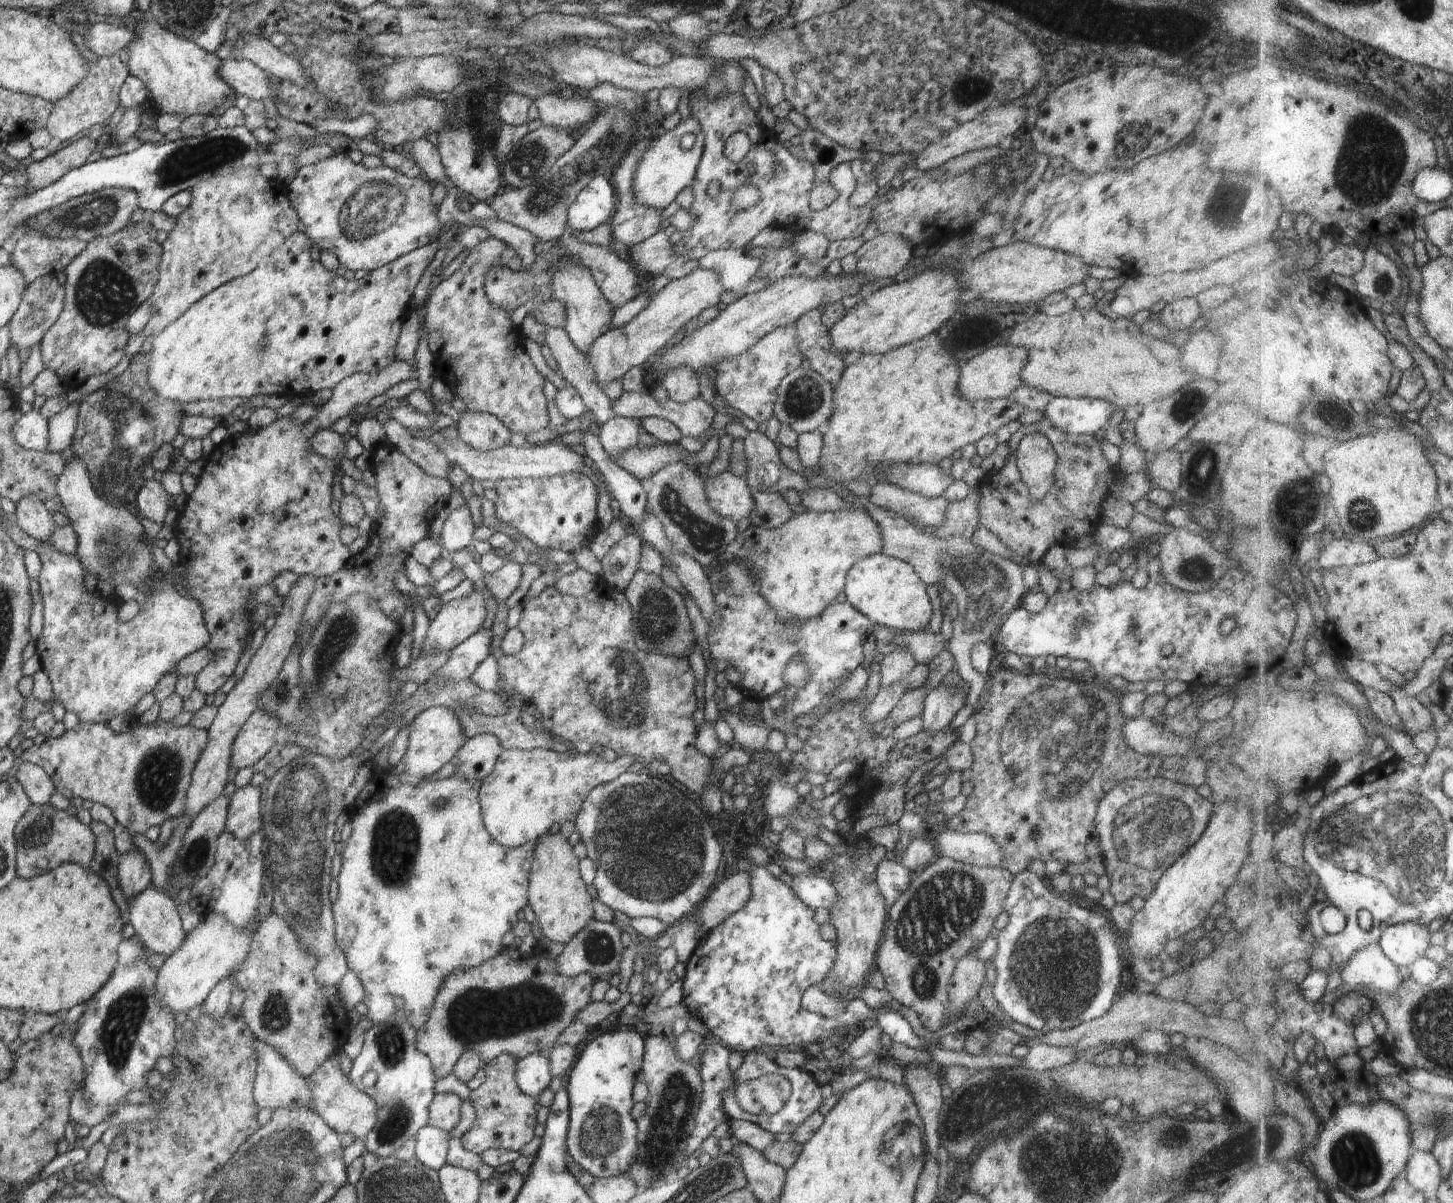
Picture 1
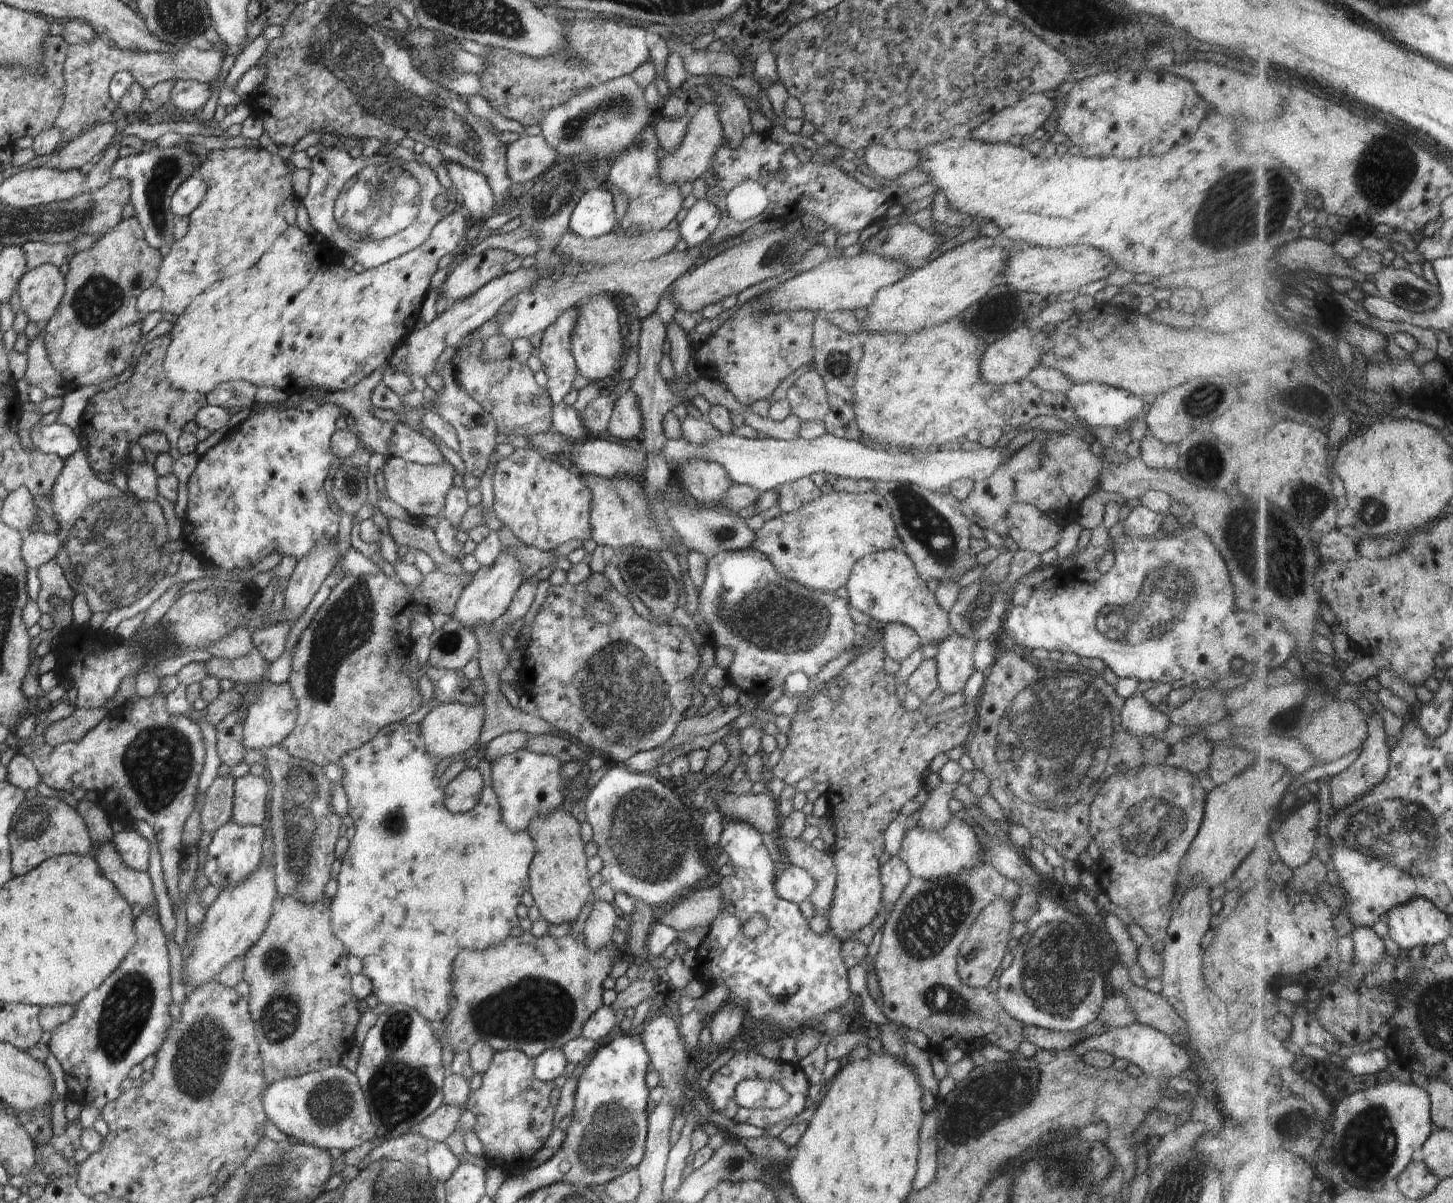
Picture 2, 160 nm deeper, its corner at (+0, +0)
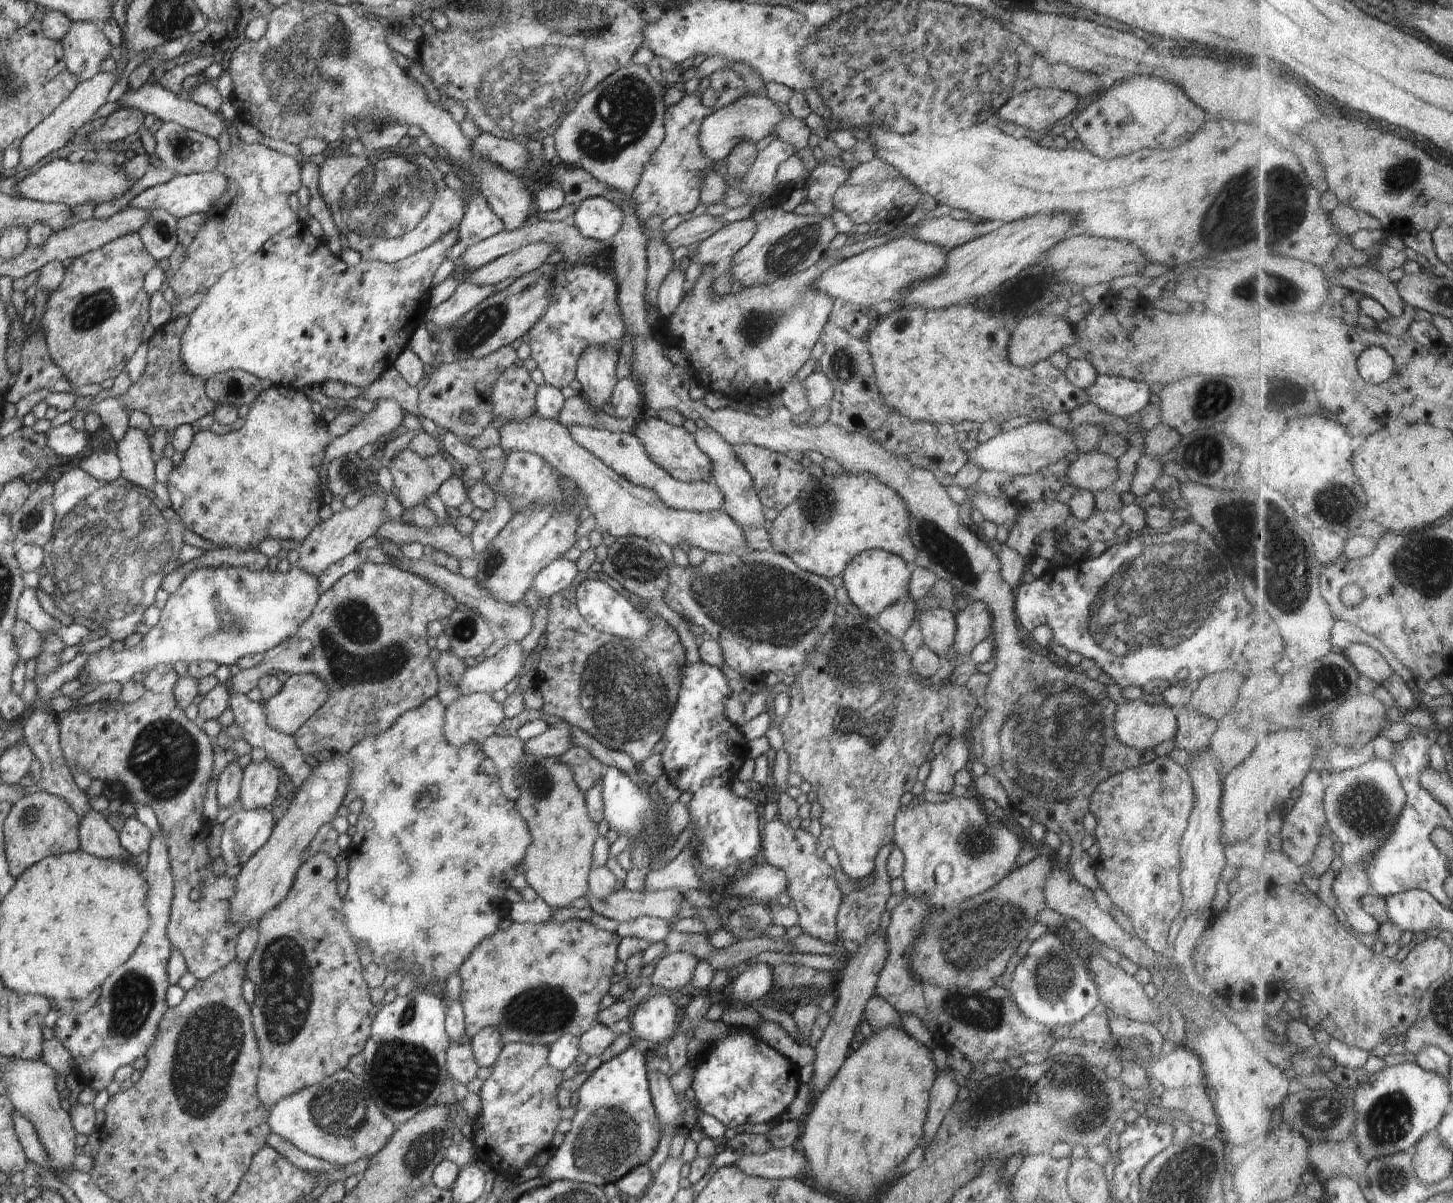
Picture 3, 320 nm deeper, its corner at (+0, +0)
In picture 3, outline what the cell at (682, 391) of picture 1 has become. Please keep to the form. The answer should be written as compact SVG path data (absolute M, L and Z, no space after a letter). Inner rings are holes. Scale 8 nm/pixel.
M672 267L657 290L657 307L660 316L669 317L674 314L687 287L688 282L684 278L684 273L678 267Z

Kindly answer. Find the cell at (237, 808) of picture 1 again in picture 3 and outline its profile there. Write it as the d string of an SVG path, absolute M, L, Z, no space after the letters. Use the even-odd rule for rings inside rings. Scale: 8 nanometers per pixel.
M251 761L243 768L243 779L239 792L241 806L249 810L258 807L270 807L280 792L281 770L272 761Z

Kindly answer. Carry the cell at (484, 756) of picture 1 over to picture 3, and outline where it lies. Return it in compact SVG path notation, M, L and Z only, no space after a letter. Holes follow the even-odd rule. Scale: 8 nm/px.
M554 725L536 737L523 741L524 751L533 755L559 757L574 746L568 725Z

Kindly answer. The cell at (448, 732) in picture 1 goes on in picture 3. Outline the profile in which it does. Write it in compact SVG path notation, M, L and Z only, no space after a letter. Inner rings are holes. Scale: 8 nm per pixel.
M480 691L468 696L461 696L456 702L445 707L443 733L446 740L455 747L471 742L482 744L489 736L496 734L498 724L504 719L503 703L497 702L486 691Z

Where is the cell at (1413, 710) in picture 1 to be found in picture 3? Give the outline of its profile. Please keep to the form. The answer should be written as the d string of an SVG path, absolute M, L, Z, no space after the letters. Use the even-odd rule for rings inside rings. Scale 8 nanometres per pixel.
M1353 643L1344 652L1358 667L1362 675L1383 685L1395 672L1388 659L1374 646L1366 643Z

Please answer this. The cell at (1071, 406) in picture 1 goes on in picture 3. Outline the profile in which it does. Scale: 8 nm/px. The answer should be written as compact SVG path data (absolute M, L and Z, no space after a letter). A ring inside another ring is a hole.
M1101 375L1085 390L1088 401L1114 417L1132 416L1150 402L1150 387L1142 381L1119 376Z

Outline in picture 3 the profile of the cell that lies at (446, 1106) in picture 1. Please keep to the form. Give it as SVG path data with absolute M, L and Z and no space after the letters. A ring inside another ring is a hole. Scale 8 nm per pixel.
M467 1034L462 1035L459 1042L449 1041L445 1050L447 1069L451 1078L467 1085L472 1078L476 1078L479 1066L469 1044L470 1037Z

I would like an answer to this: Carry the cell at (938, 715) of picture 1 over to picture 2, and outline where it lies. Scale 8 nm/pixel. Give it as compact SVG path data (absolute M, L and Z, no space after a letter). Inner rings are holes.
M952 631L945 641L938 647L937 679L939 687L948 693L956 694L963 690L968 678L975 671L973 652L979 642L976 639L966 638L956 631Z

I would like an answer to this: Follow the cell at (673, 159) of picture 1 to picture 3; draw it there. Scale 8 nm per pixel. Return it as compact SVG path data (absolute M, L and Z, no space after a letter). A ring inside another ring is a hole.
M762 95L744 97L707 116L701 122L699 141L708 158L715 163L724 162L738 143L748 141L757 145L760 140L773 137L771 133L783 118L780 107L772 99Z

